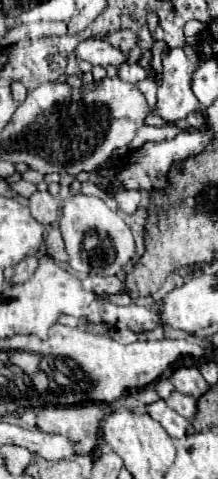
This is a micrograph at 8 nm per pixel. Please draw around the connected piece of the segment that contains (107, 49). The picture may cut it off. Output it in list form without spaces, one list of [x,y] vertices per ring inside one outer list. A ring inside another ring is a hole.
[[[86,39],[86,41],[82,41],[76,47],[76,57],[84,59],[92,65],[102,65],[102,67],[108,67],[108,65],[120,67],[128,59],[126,53],[112,47],[106,39]]]

